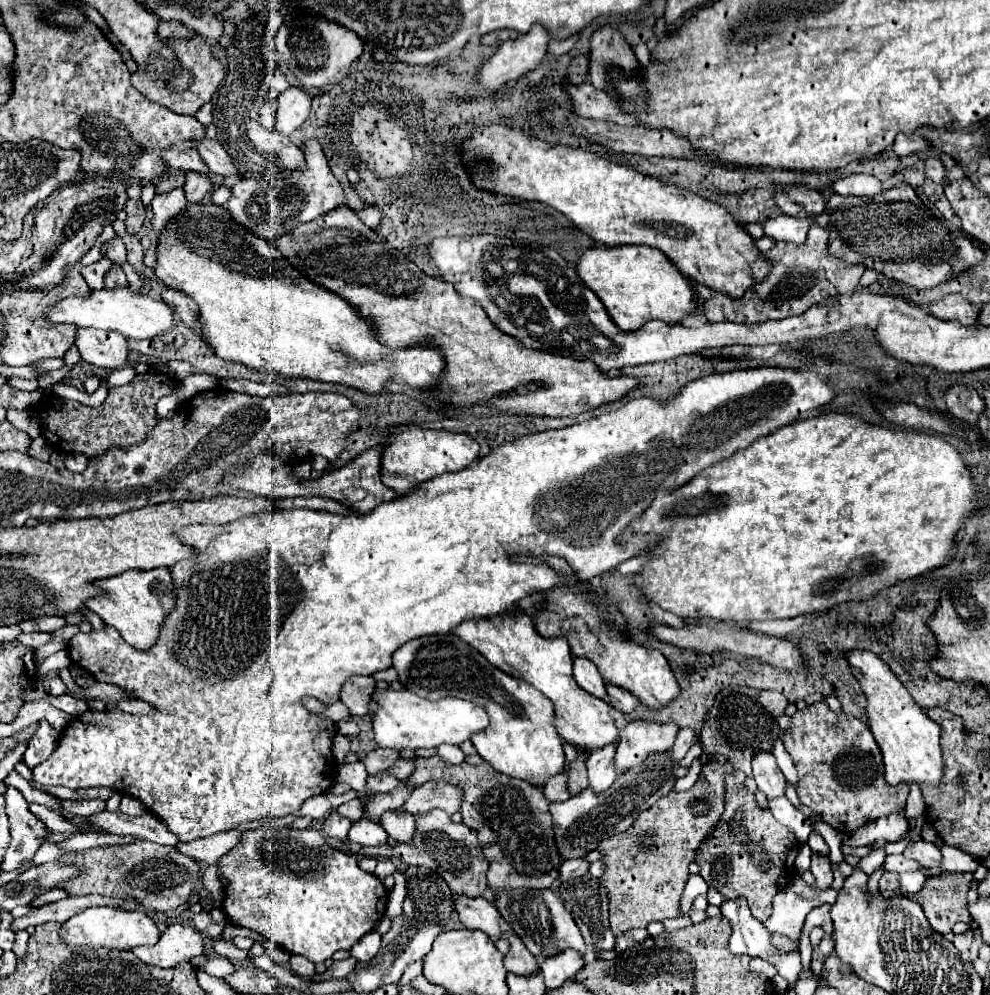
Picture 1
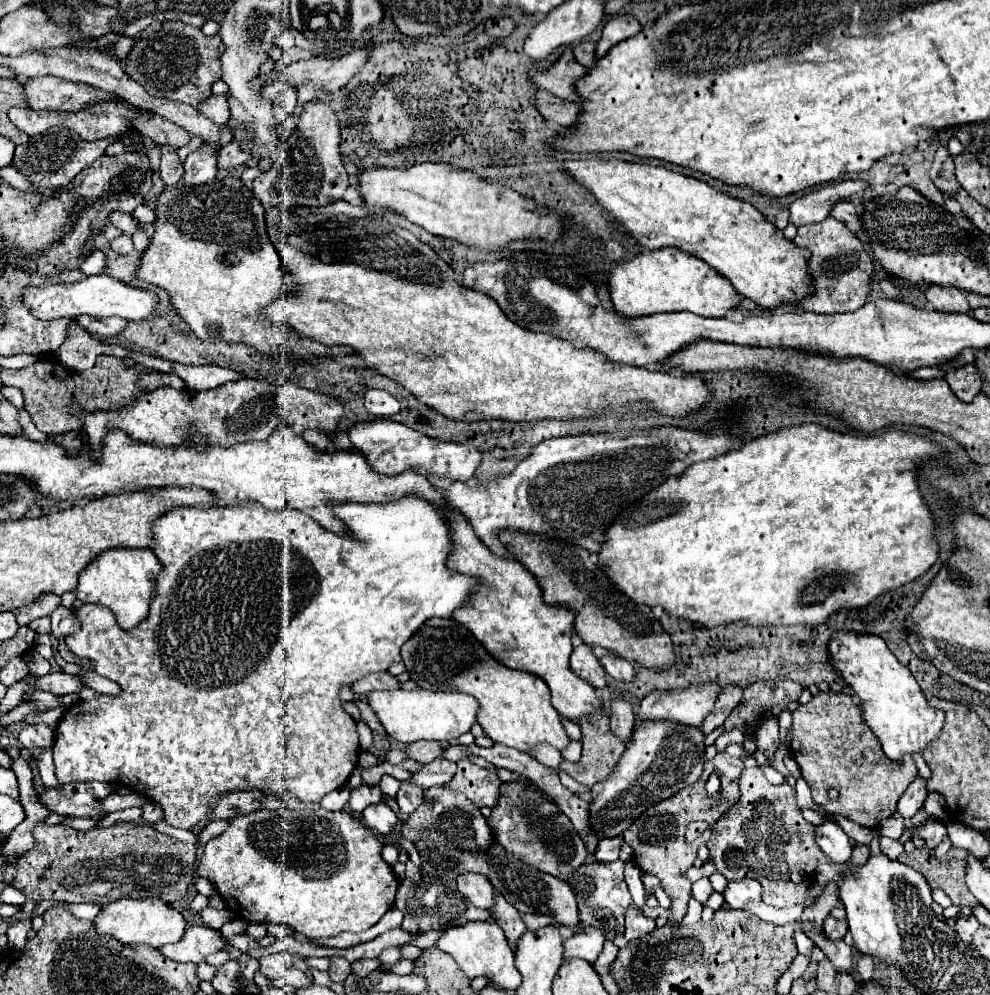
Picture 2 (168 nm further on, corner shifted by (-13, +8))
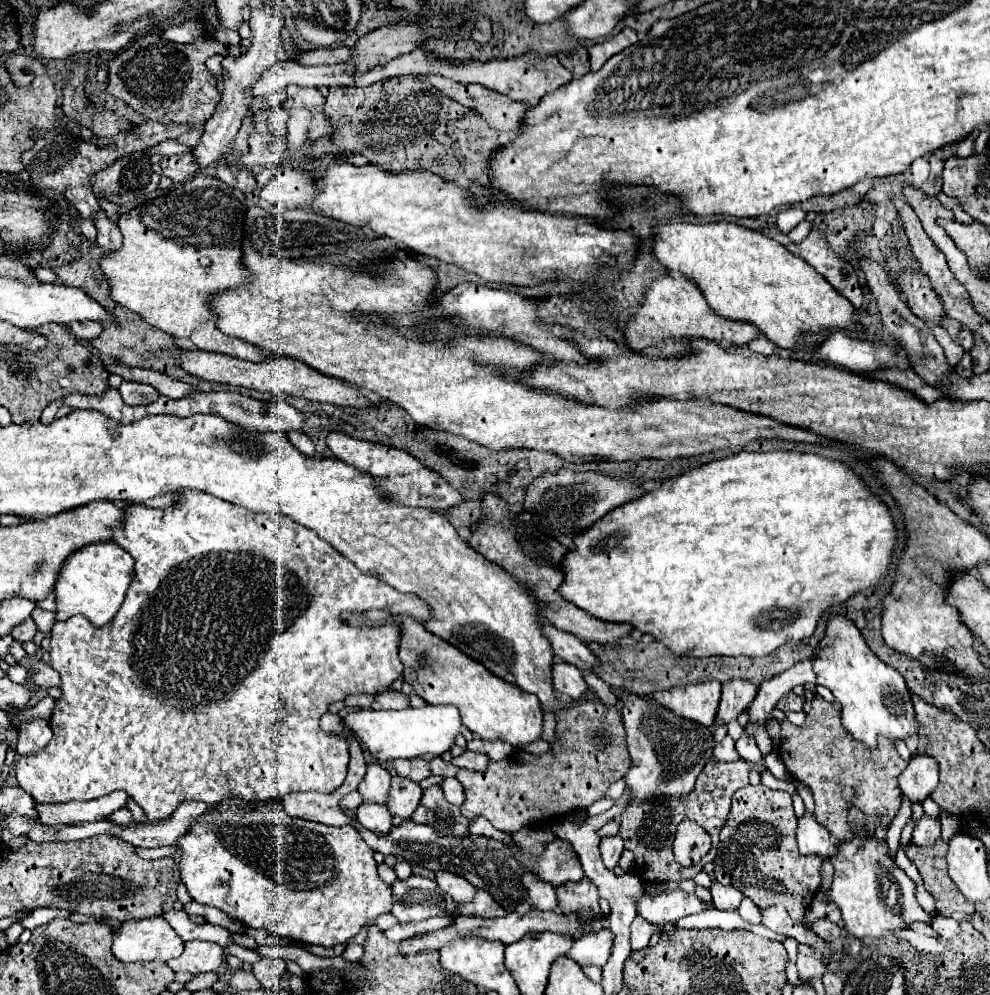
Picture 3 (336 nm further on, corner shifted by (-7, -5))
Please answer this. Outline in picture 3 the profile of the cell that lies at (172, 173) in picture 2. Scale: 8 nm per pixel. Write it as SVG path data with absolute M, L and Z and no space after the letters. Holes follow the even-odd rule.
M191 152L162 160L162 174L168 176L172 182L184 182L190 176L196 176L198 170L200 166Z

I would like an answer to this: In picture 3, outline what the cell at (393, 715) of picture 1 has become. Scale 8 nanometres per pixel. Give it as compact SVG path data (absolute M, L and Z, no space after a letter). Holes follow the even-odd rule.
M426 704L422 708L406 708L406 710L366 708L366 710L348 714L346 718L342 718L342 724L344 724L344 728L348 728L356 734L360 744L364 744L378 762L388 762L388 760L396 760L396 758L416 758L416 756L442 756L444 752L448 752L454 746L454 738L460 734L460 726L462 726L456 706L432 706L432 704Z

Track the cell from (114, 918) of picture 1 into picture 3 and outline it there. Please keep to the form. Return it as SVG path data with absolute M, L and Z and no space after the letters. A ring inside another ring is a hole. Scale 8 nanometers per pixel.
M144 918L142 922L124 922L114 932L112 952L120 962L144 962L178 958L184 950L184 942L172 930L172 926L160 918Z

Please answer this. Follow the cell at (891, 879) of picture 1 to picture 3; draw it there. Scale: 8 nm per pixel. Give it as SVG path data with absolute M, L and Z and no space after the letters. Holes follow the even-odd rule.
M938 838L936 844L922 846L922 848L924 850L914 850L914 854L912 854L912 850L908 850L908 858L918 866L926 890L936 900L938 912L944 916L952 916L956 912L962 912L968 916L974 914L974 904L968 902L958 892L956 884L948 876L946 862L944 862L944 854L948 850L946 842L942 838Z

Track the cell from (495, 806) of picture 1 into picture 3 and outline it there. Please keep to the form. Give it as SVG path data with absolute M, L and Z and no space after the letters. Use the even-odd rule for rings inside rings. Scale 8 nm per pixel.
M556 838L546 848L546 852L540 860L524 856L518 846L508 846L508 848L516 854L516 858L520 858L528 868L532 868L544 882L552 884L554 888L568 880L580 880L584 876L578 854L574 852L572 844L568 844L568 840Z

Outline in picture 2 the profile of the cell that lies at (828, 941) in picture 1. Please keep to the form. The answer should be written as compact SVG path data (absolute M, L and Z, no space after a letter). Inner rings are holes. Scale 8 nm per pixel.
M828 917L824 921L824 937L828 941L838 941L844 939L844 935L848 933L848 923L846 921L836 921L834 917Z

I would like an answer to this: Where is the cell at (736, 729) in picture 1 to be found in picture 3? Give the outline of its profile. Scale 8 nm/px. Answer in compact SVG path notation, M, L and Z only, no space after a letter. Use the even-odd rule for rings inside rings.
M790 692L790 694L786 694L778 702L778 708L780 710L802 710L802 704L804 704L804 698L802 696L796 696L794 692Z

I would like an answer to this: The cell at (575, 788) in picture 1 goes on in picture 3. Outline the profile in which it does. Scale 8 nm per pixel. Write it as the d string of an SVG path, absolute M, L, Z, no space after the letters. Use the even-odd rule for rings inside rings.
M582 700L556 712L556 740L552 742L552 752L540 754L536 762L522 764L516 758L506 758L500 762L490 760L490 768L486 772L460 770L456 778L460 780L466 792L466 802L460 806L460 810L468 820L484 816L488 822L492 822L494 828L514 834L524 826L554 822L556 818L562 818L568 812L590 808L596 800L604 796L604 792L614 780L618 780L630 770L630 766L632 760L628 754L626 730L620 710L616 706L606 706L598 700Z

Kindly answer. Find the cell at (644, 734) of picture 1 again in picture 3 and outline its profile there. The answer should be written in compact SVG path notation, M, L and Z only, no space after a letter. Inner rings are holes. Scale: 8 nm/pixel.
M718 680L684 684L668 690L658 690L654 700L668 706L682 718L700 722L702 726L712 726L720 702L720 688L722 684Z

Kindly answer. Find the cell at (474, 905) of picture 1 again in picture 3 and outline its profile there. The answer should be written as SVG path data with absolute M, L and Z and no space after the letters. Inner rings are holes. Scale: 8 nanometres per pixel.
M444 870L436 872L436 882L456 902L470 902L476 894L476 888L468 880L460 878L458 874L452 874L452 872L444 872Z

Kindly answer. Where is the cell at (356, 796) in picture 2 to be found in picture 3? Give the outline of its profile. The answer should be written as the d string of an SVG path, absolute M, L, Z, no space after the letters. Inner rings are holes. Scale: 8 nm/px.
M370 764L366 776L362 778L358 786L360 794L364 796L364 802L378 802L384 804L390 790L390 774L380 764Z

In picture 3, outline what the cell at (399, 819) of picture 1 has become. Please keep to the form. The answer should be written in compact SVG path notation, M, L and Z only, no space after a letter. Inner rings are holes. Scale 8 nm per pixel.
M392 776L392 786L390 794L386 800L386 806L390 808L392 816L402 816L404 820L412 818L416 806L420 804L422 798L422 788L418 782L402 776Z

